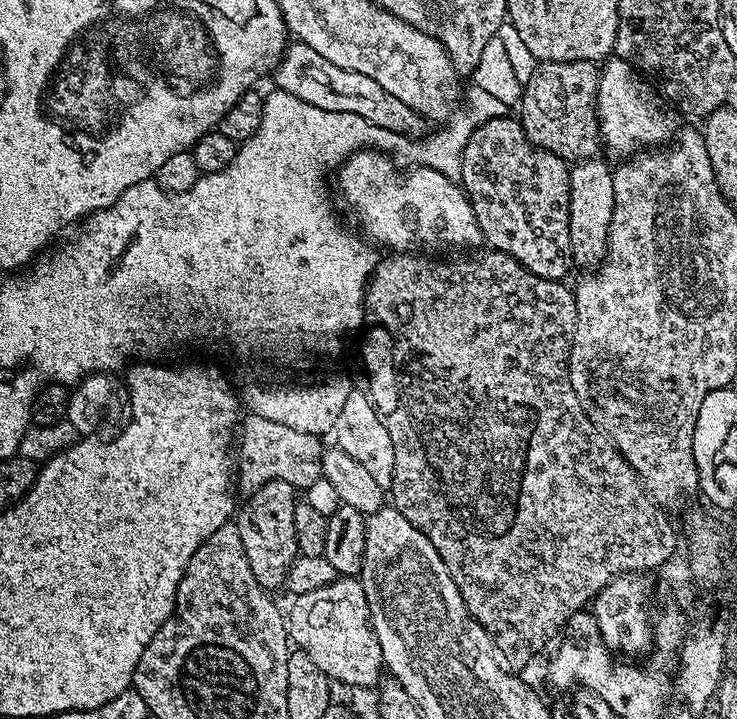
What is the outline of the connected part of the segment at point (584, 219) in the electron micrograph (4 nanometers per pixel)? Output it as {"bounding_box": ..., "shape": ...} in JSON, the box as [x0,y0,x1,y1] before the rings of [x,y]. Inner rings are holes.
{"bounding_box":[570,159,614,270],"shape":[[[603,159],[582,160],[571,165],[570,178],[570,246],[575,267],[592,270],[608,253],[610,222],[614,214],[613,169],[603,164]]]}

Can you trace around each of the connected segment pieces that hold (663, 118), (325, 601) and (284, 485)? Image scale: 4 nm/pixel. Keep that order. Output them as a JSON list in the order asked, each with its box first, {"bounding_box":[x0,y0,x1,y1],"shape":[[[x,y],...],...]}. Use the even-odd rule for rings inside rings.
[{"bounding_box":[596,58,682,158],"shape":[[[619,58],[609,59],[600,68],[596,116],[600,120],[603,147],[619,158],[631,158],[645,150],[664,146],[664,143],[667,145],[677,135],[682,121],[681,113],[660,95],[652,81],[645,78],[640,69]]]},{"bounding_box":[286,576,385,689],"shape":[[[340,576],[329,585],[297,596],[291,602],[293,603],[292,609],[287,609],[286,612],[291,643],[311,658],[318,666],[318,670],[322,670],[322,674],[328,676],[329,681],[335,682],[337,685],[339,685],[338,683],[349,684],[352,688],[375,689],[379,685],[382,673],[385,671],[384,659],[382,650],[378,646],[378,638],[372,629],[370,610],[366,606],[364,588],[360,585],[359,579]]]},{"bounding_box":[234,482,298,590],"shape":[[[266,482],[259,490],[247,497],[248,504],[241,503],[234,522],[238,526],[238,534],[242,537],[242,550],[246,550],[246,558],[250,562],[250,570],[254,570],[254,578],[265,590],[273,590],[285,583],[288,570],[298,556],[296,551],[296,535],[294,534],[294,510],[298,503],[298,490],[290,486],[290,482]]]}]

